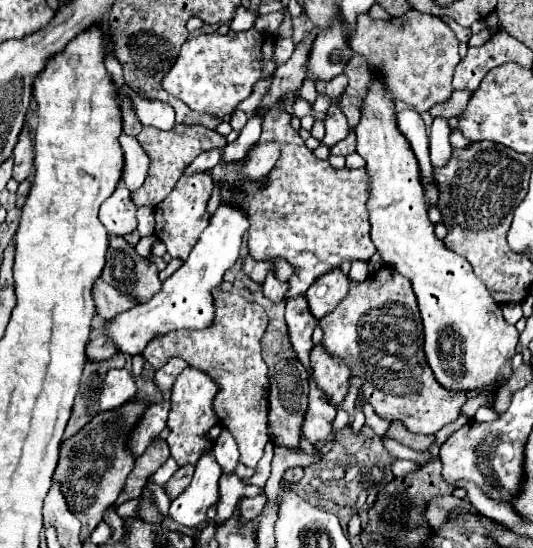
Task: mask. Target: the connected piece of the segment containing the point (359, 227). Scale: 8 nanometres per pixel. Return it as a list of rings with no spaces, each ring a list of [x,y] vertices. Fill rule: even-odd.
[[[272,107],[262,121],[262,137],[260,141],[278,141],[282,147],[282,157],[268,175],[268,187],[256,189],[256,185],[242,181],[240,163],[224,165],[218,163],[210,177],[220,185],[222,201],[232,201],[240,205],[250,219],[248,229],[248,253],[254,261],[270,261],[270,259],[284,259],[292,265],[294,275],[289,281],[286,298],[296,297],[296,293],[306,293],[308,287],[322,275],[338,269],[344,261],[368,261],[376,247],[370,241],[370,225],[368,225],[368,173],[366,169],[334,169],[328,161],[318,159],[302,141],[302,137],[290,127],[290,115],[282,107]]]

